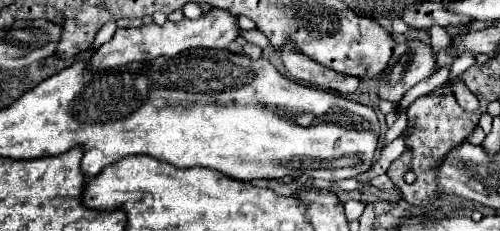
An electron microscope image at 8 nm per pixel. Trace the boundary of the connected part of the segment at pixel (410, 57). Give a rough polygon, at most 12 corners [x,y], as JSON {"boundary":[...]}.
{"boundary":[[405,41],[385,69],[385,99],[405,91],[435,71],[433,45]]}

